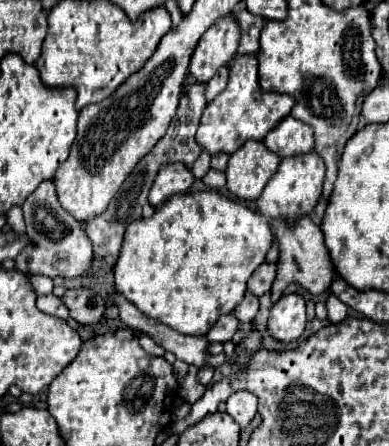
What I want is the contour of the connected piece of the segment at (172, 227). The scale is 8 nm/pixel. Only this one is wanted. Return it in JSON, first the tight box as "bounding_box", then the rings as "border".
{"bounding_box":[114,191,274,335],"border":[[[218,191],[178,193],[158,207],[152,217],[130,223],[120,257],[114,265],[114,285],[118,293],[126,295],[126,299],[150,319],[184,335],[206,335],[220,315],[232,313],[242,301],[248,277],[264,263],[272,243],[274,235],[268,219],[250,207],[232,201]]]}

